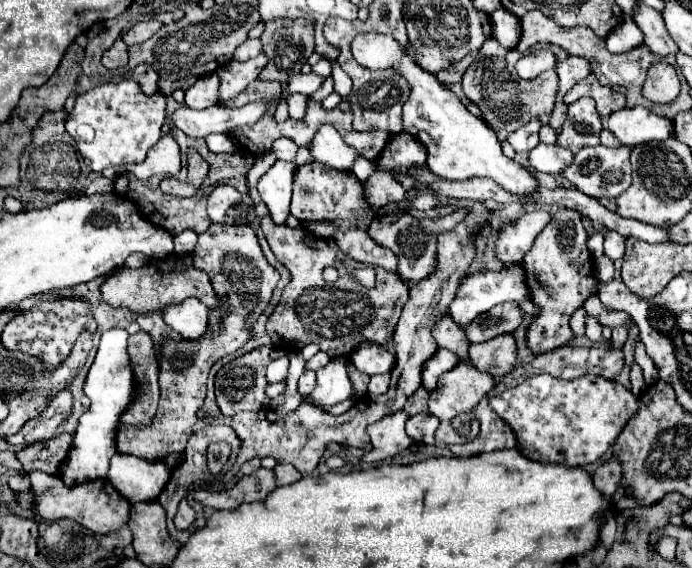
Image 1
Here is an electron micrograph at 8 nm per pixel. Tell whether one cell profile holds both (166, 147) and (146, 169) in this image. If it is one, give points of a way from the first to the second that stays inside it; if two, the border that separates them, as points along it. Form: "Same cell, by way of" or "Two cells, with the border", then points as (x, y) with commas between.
Same cell, by way of (158, 158)

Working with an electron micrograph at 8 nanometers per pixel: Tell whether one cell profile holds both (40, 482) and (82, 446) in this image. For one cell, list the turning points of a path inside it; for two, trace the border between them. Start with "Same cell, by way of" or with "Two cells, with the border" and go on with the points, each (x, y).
Two cells, with the border (56, 475), (68, 487), (73, 487), (83, 482), (90, 482), (91, 480), (106, 479)

